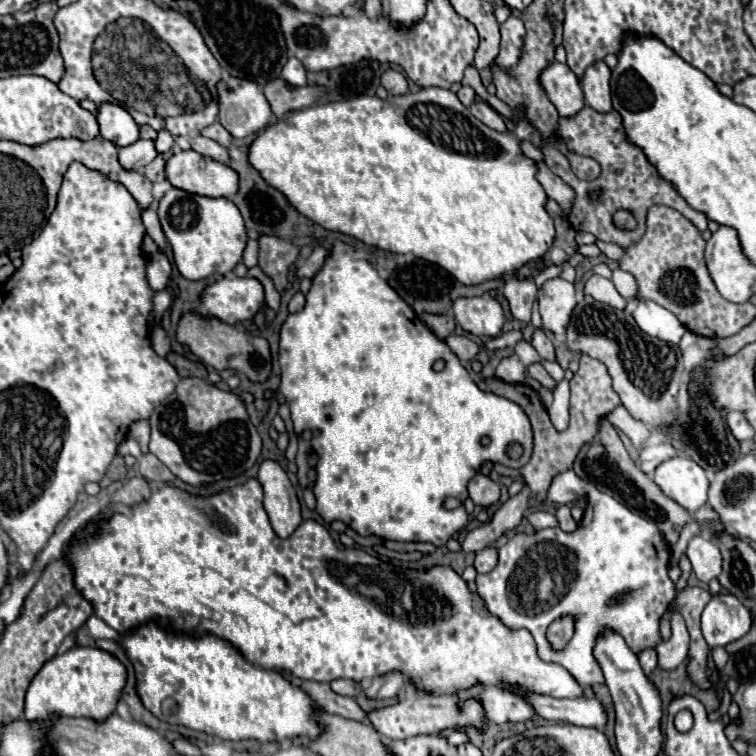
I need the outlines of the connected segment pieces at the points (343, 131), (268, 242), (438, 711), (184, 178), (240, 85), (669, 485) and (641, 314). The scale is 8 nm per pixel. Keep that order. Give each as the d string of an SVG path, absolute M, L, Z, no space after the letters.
M422 88L416 94L408 92L402 96L390 96L386 100L382 100L378 96L358 96L352 100L340 100L340 102L330 102L324 106L310 106L310 108L304 108L300 112L290 112L288 118L278 120L276 124L270 124L252 142L250 164L262 174L262 178L270 186L278 188L300 214L318 222L326 230L350 234L350 236L354 236L354 238L358 238L370 246L376 246L376 248L382 248L388 252L396 252L396 254L412 252L416 258L422 258L422 260L428 260L432 264L442 266L462 284L474 286L474 284L482 284L486 280L512 276L524 264L542 258L554 242L554 236L556 236L554 222L546 212L548 196L546 196L542 184L536 180L538 166L534 160L526 158L520 150L520 142L530 138L532 132L534 132L534 128L530 124L526 124L526 120L518 122L516 128L510 130L510 134L508 134L508 130L506 132L494 132L492 128L488 128L486 124L482 124L480 120L470 116L470 110L458 100L458 96L452 90Z
M260 236L260 268L272 276L274 284L278 284L280 274L286 274L286 268L298 260L298 248L292 242L280 240L276 236Z
M414 686L406 688L406 698L394 706L376 710L368 714L372 726L386 738L386 740L404 740L410 736L420 734L440 734L448 730L460 730L460 728L476 728L478 732L484 732L488 720L482 712L482 704L478 700L460 700L458 696L430 696L422 690L416 690Z
M182 150L166 162L166 178L172 186L190 194L232 198L238 192L238 174L228 164L218 164L194 150Z
M224 72L216 90L220 98L220 122L234 138L252 136L272 122L268 100L254 82Z
M670 458L656 468L654 482L662 492L684 506L690 512L696 512L708 502L708 478L706 472L688 458Z
M642 300L636 304L634 318L642 328L642 332L672 344L678 344L686 332L686 326L670 310L648 300Z

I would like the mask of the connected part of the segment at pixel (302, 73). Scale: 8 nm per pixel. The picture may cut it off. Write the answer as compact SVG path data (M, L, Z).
M290 58L282 70L282 78L294 86L306 86L306 70L298 58Z

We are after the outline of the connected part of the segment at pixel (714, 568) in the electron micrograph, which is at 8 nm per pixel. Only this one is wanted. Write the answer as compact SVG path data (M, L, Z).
M694 536L688 544L686 550L690 562L692 562L692 570L694 574L702 580L702 582L710 582L712 578L718 578L722 572L722 554L718 550L718 546L704 538L704 536Z

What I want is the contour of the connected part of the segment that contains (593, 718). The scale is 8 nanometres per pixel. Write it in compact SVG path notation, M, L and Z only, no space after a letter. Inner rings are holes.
M516 690L516 694L524 694L530 698L532 706L536 708L538 716L554 722L568 722L576 726L592 726L598 730L604 730L608 722L606 706L592 694L584 694L580 698L564 698L556 700L550 696L536 696L526 690Z

